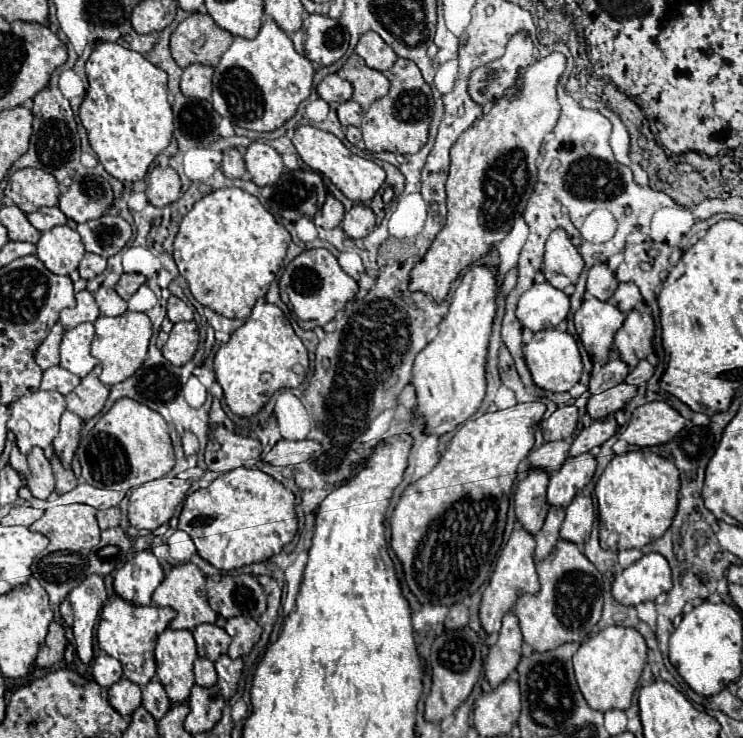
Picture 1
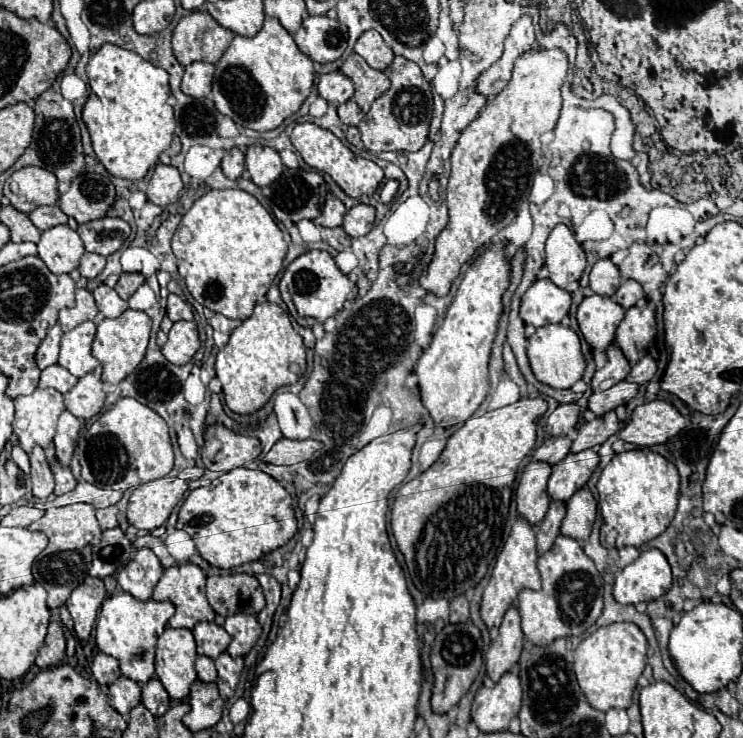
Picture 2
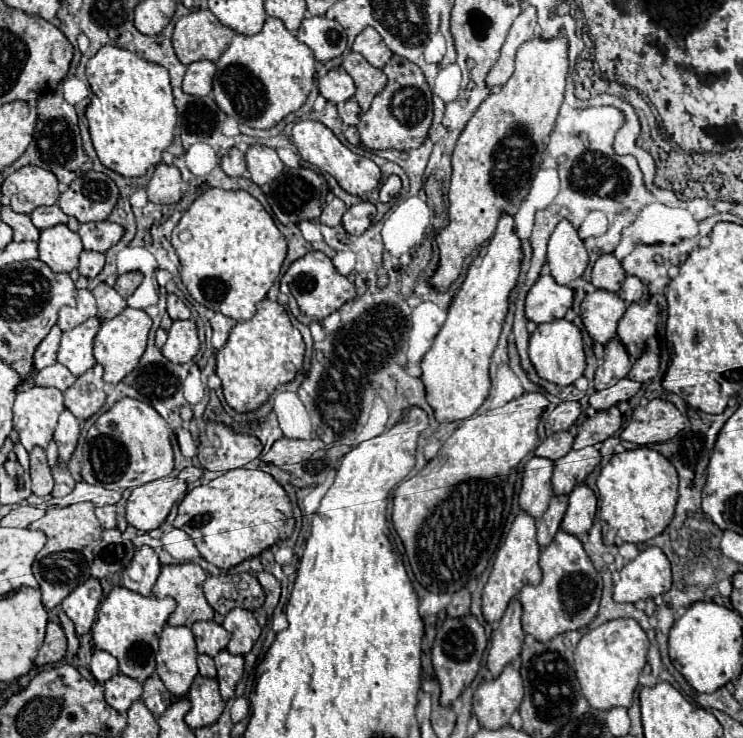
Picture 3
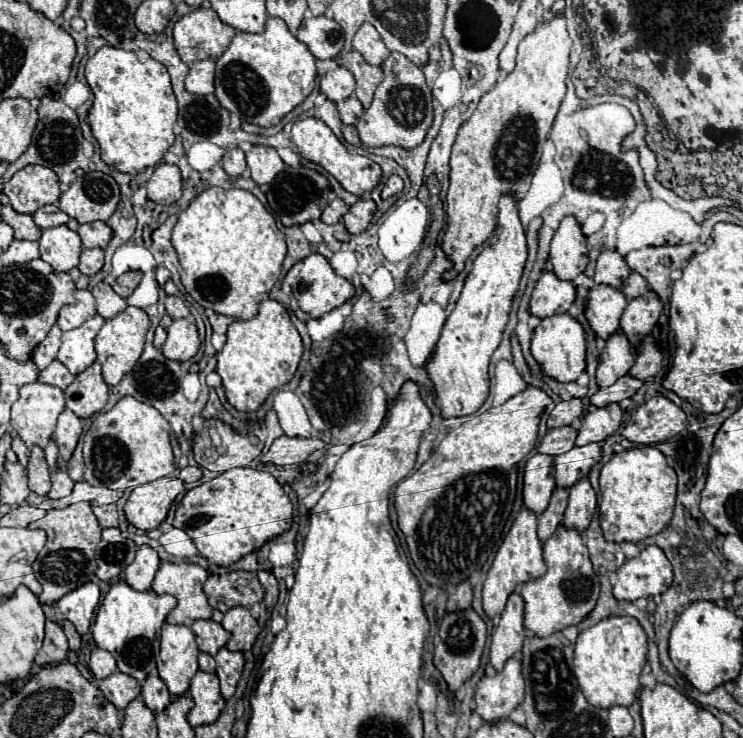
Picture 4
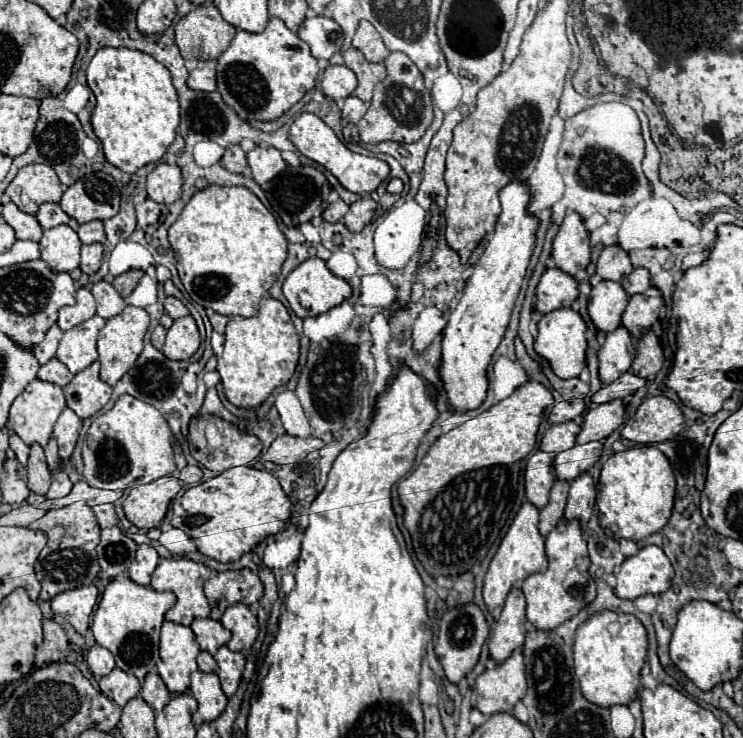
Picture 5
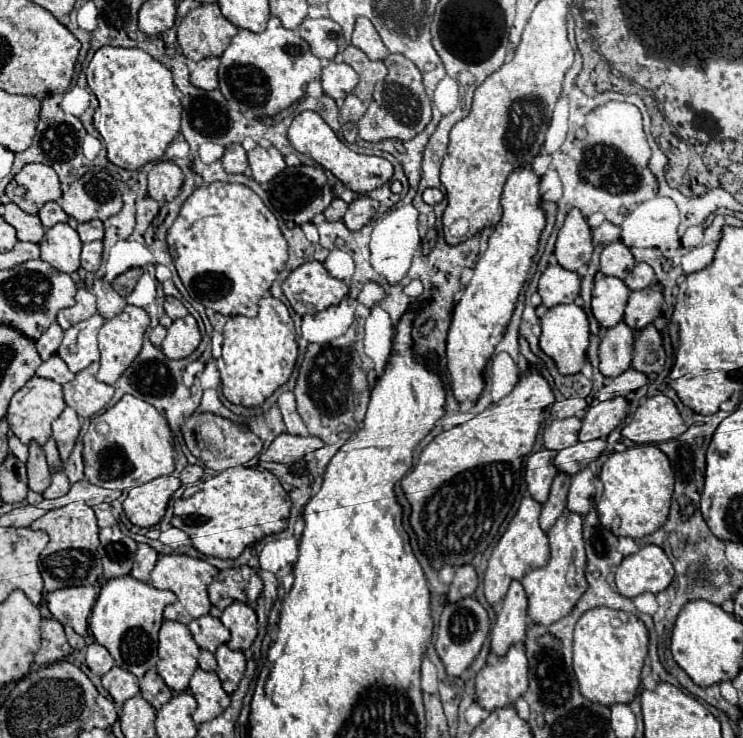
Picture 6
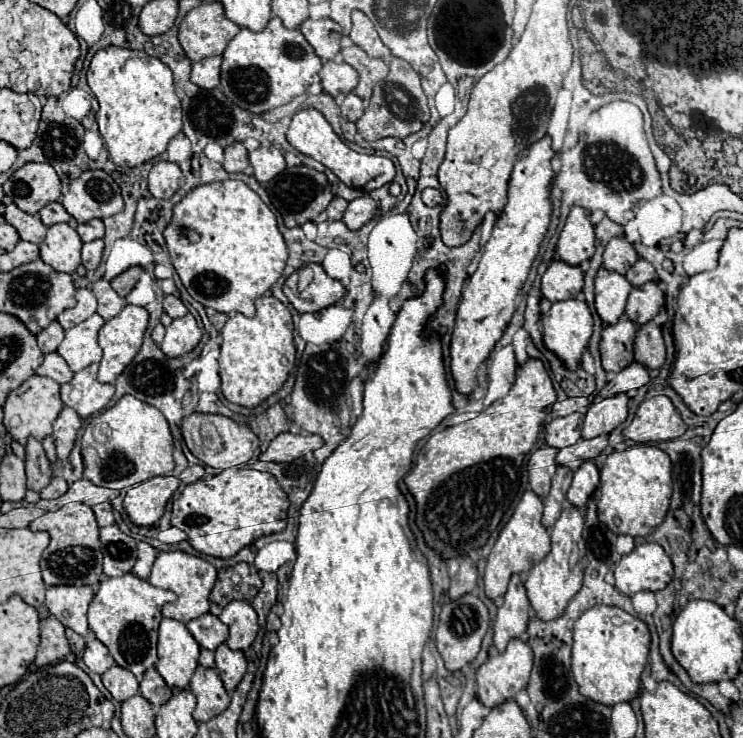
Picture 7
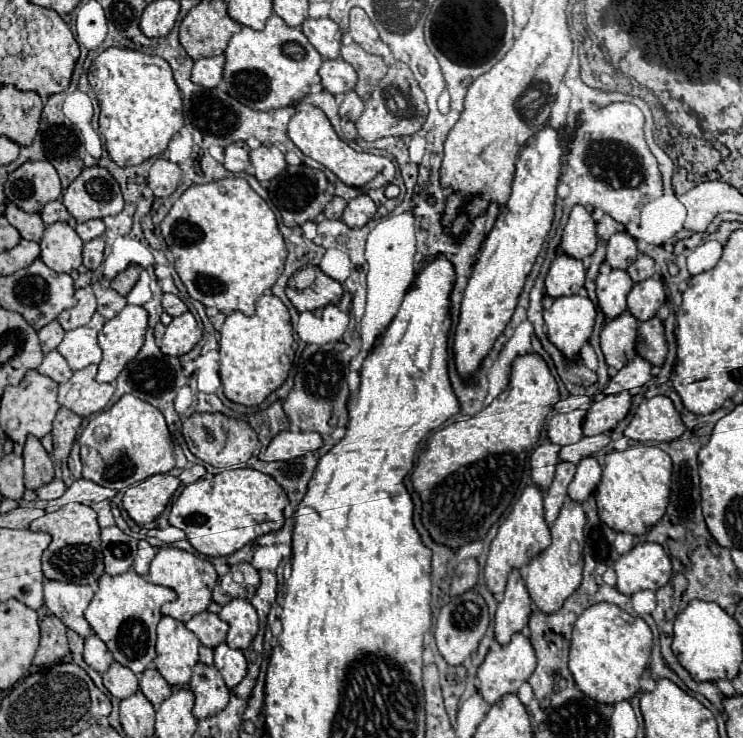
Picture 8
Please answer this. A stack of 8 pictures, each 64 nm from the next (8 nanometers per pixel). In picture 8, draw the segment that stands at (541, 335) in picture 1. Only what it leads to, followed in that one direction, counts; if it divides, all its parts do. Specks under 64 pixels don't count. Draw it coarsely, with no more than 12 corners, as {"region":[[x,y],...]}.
{"region":[[578,294],[544,310],[548,338],[566,358],[588,342],[596,308]]}

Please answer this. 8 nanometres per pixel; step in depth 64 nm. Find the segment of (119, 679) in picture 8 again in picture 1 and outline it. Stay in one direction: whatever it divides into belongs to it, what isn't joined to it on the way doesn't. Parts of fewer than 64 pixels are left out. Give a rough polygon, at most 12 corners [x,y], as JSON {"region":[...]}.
{"region":[[120,678],[110,688],[110,706],[126,720],[140,706],[140,686]]}

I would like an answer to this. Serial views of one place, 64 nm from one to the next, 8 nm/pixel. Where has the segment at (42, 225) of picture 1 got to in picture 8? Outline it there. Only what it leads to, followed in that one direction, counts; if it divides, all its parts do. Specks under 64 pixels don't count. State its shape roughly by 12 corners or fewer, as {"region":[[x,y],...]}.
{"region":[[60,200],[46,204],[40,216],[44,224],[70,218]]}

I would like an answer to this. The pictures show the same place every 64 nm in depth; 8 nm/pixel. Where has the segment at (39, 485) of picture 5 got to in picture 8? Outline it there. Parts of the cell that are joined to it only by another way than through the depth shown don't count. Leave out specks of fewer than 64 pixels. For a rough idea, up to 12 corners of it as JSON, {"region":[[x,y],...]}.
{"region":[[36,436],[26,438],[26,488],[52,482],[54,464]]}

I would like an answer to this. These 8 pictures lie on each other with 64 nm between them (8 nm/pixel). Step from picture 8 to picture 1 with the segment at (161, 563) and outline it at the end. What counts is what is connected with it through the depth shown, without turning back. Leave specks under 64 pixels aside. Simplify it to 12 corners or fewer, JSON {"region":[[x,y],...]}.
{"region":[[196,564],[174,566],[154,590],[170,606],[174,630],[214,624],[204,574]]}

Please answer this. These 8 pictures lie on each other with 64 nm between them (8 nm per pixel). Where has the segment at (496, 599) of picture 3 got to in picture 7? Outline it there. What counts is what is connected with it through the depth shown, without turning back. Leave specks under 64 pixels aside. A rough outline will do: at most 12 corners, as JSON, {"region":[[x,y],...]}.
{"region":[[526,490],[488,556],[488,598],[550,552],[542,498]]}

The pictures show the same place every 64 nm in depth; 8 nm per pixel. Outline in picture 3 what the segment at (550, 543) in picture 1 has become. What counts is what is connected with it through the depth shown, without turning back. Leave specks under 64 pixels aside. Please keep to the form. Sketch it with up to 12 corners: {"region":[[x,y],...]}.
{"region":[[552,496],[548,510],[536,522],[538,544],[546,548],[560,530],[568,496]]}

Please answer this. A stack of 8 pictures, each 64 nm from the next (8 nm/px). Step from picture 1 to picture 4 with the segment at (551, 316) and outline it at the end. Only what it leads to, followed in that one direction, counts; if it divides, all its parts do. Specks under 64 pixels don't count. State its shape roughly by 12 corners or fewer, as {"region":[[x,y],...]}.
{"region":[[544,272],[532,292],[538,318],[566,312],[576,300],[570,280]]}

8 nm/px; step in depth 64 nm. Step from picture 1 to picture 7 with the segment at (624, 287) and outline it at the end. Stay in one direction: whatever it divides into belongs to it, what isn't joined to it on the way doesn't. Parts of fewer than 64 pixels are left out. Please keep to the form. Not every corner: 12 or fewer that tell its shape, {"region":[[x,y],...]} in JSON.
{"region":[[640,258],[628,268],[626,278],[632,286],[656,280],[656,270]]}

